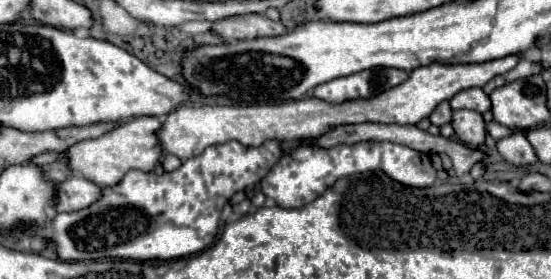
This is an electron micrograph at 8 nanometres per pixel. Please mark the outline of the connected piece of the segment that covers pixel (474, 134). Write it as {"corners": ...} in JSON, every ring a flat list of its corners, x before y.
{"corners":[[459,109,453,111,453,121,451,121,457,137,469,145,469,147,481,147,485,141,485,121,477,111,471,109]]}

